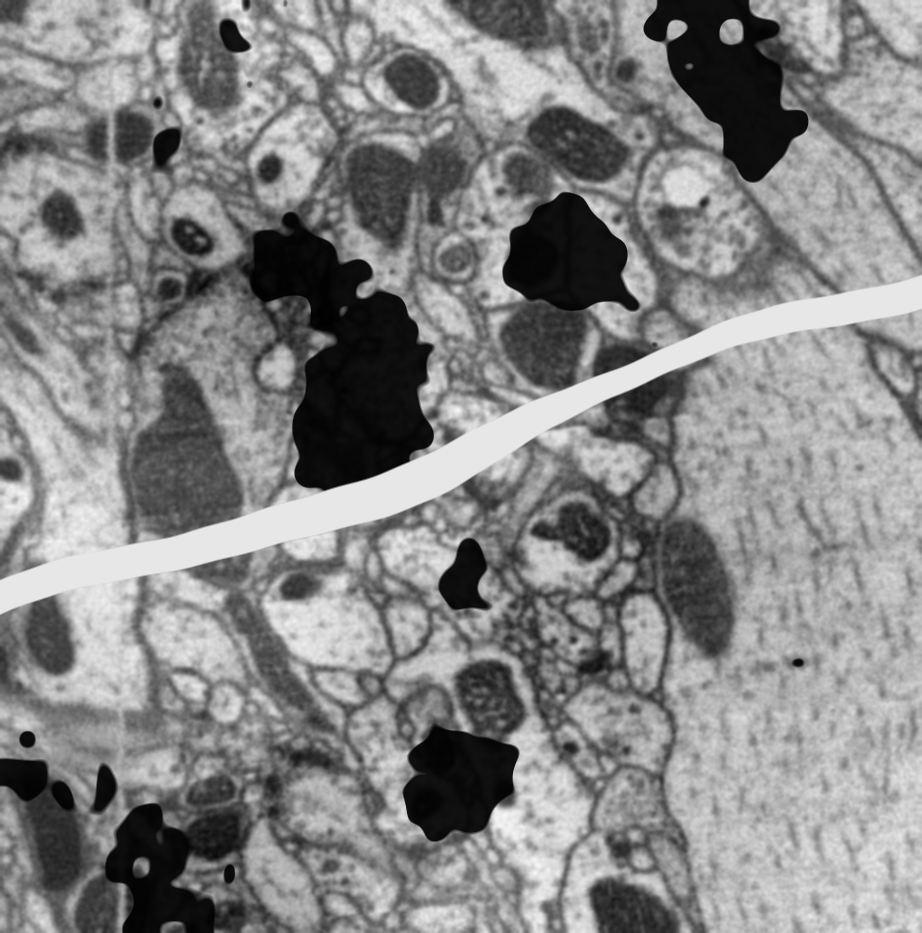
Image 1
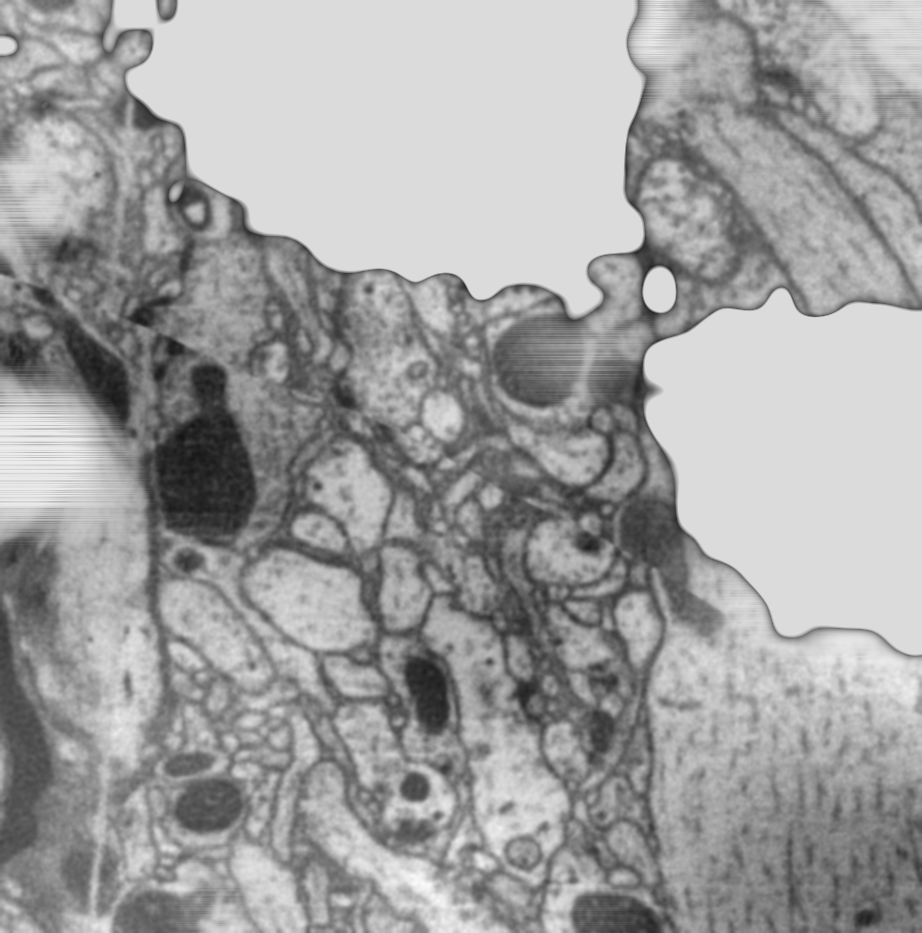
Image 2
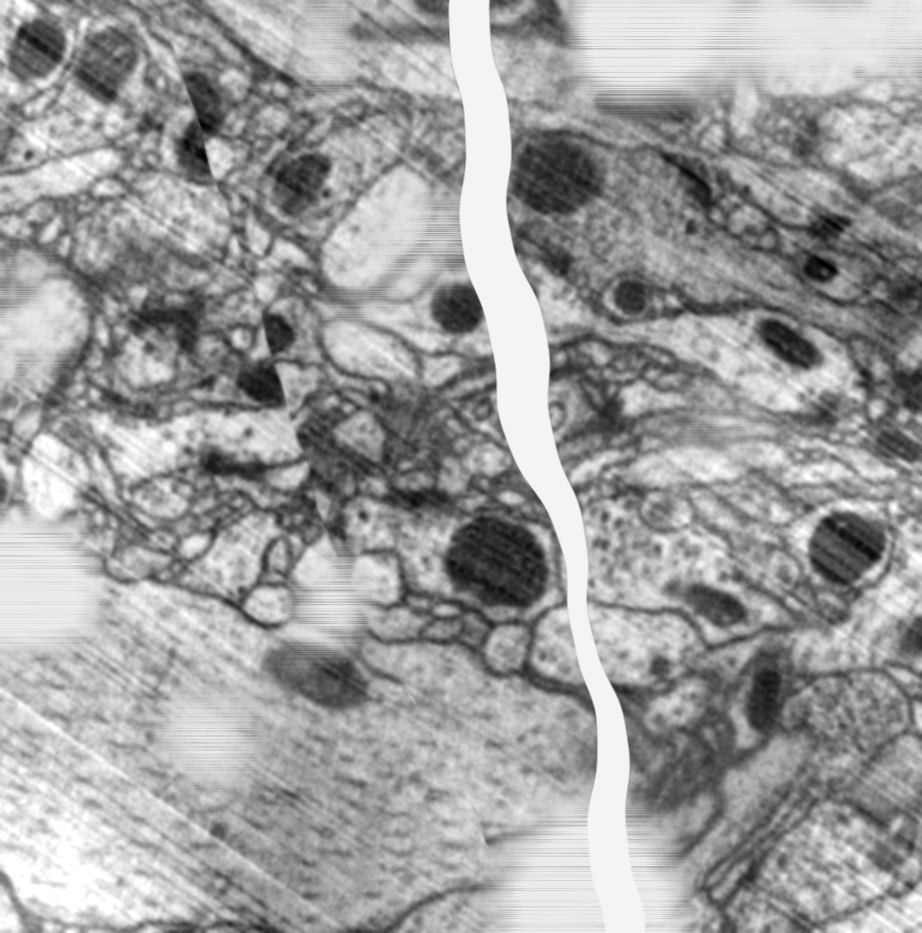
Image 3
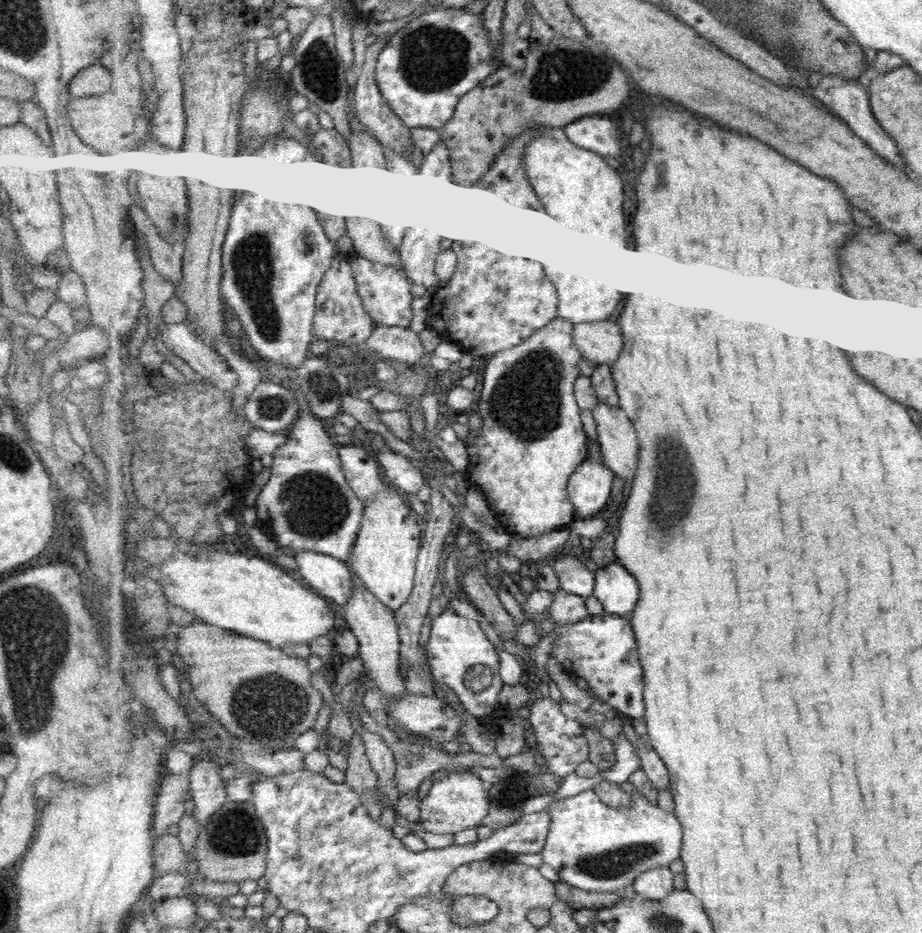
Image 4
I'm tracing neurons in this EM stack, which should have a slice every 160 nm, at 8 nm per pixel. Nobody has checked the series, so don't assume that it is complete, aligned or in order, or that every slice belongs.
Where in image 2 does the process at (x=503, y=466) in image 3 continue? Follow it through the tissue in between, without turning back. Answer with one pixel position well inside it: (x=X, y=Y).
(x=442, y=413)

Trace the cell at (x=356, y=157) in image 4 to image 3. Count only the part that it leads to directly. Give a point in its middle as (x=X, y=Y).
(x=693, y=465)

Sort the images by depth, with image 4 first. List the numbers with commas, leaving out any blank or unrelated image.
4, 3, 2, 1

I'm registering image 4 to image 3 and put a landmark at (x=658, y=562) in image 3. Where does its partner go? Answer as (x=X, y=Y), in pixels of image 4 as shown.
(x=496, y=266)

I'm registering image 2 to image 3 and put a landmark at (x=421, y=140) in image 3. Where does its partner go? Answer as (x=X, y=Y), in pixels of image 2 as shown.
(x=187, y=576)

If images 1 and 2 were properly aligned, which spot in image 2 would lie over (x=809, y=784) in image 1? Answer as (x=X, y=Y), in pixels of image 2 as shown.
(x=791, y=807)

